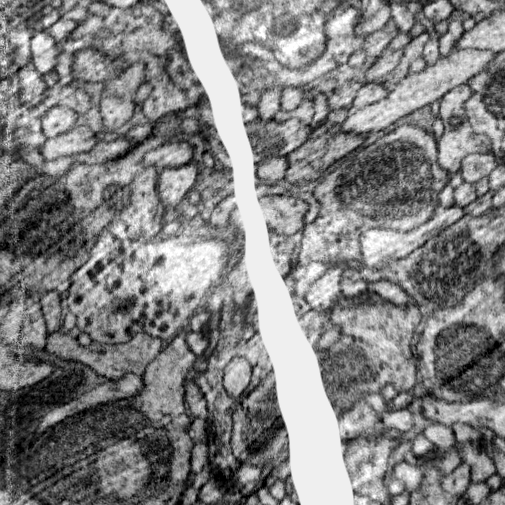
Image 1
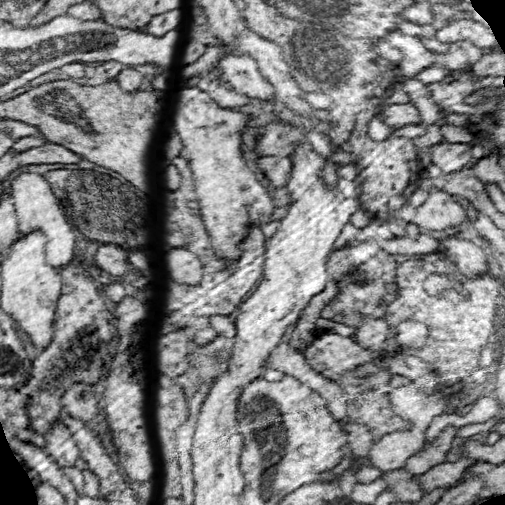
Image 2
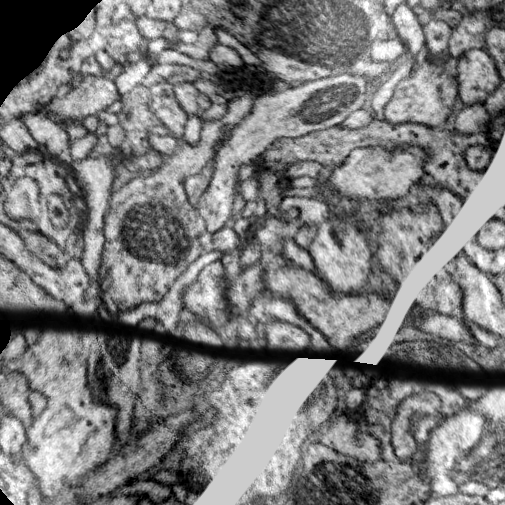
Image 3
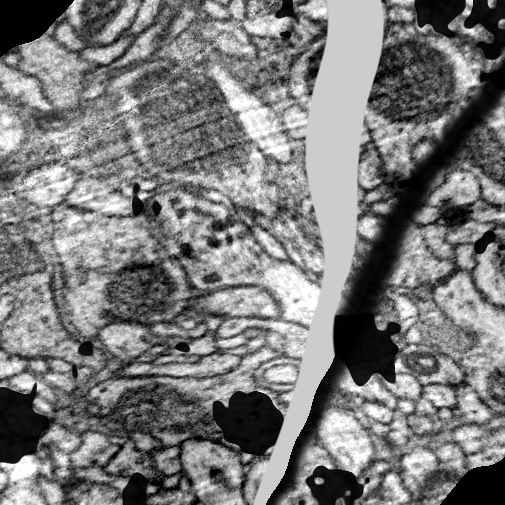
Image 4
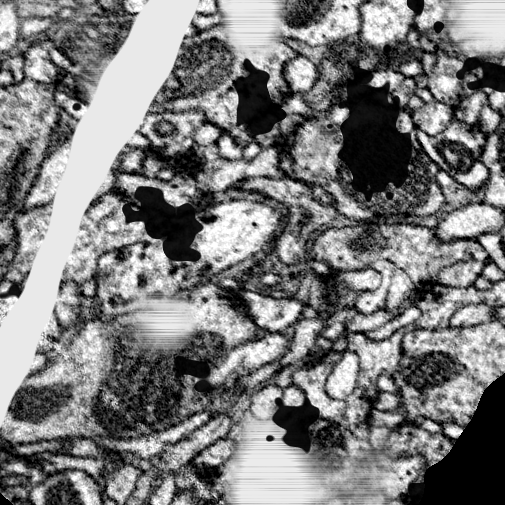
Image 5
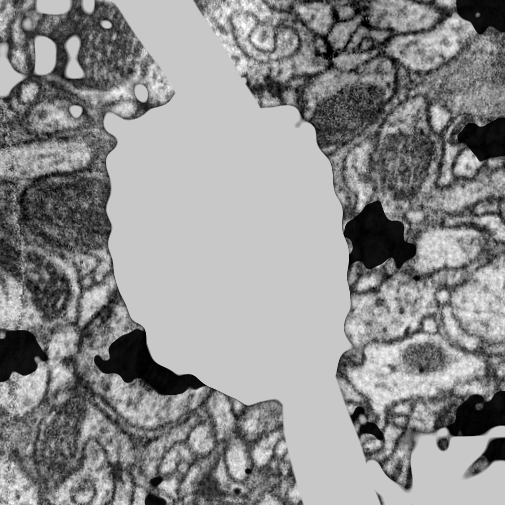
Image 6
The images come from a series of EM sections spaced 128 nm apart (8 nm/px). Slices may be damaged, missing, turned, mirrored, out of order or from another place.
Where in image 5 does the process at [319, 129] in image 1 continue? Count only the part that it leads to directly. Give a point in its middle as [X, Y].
[417, 251]

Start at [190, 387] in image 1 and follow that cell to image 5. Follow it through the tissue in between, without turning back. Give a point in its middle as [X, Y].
[132, 161]

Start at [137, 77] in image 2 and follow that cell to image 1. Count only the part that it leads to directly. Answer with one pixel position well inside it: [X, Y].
[476, 167]

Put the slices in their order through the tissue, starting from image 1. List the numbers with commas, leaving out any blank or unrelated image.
1, 5, 4, 6, 3, 2

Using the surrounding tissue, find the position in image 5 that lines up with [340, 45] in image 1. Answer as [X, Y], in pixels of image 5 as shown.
[455, 318]

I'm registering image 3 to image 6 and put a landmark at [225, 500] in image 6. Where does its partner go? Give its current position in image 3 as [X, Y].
[132, 82]

